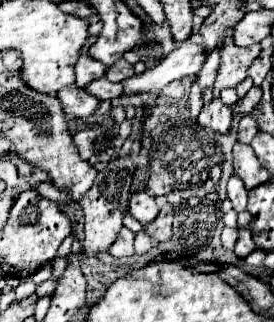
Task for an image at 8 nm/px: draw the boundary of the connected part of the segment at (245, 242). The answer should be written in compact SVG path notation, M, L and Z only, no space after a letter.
M239 230L239 240L237 240L237 246L235 246L235 254L239 258L247 258L253 250L255 250L255 242L251 238L251 232L249 230Z

